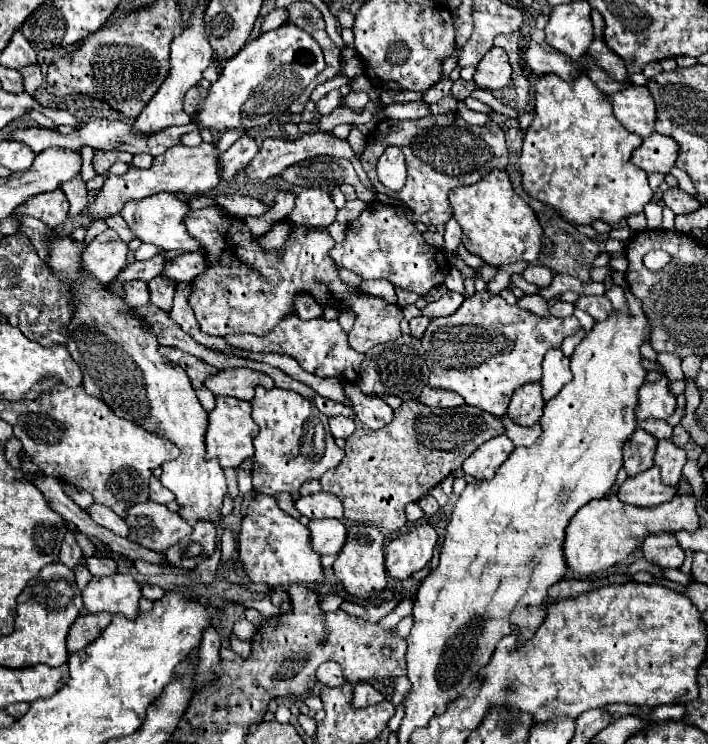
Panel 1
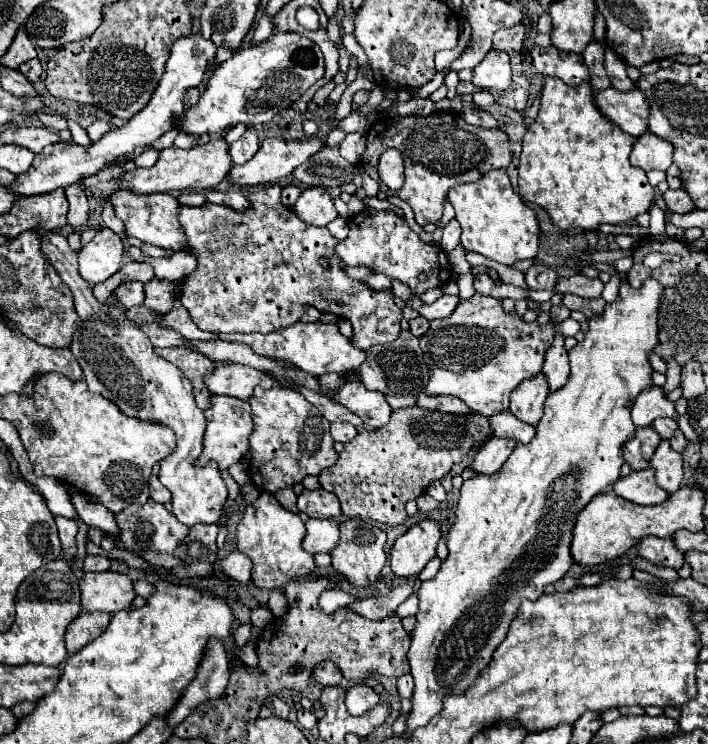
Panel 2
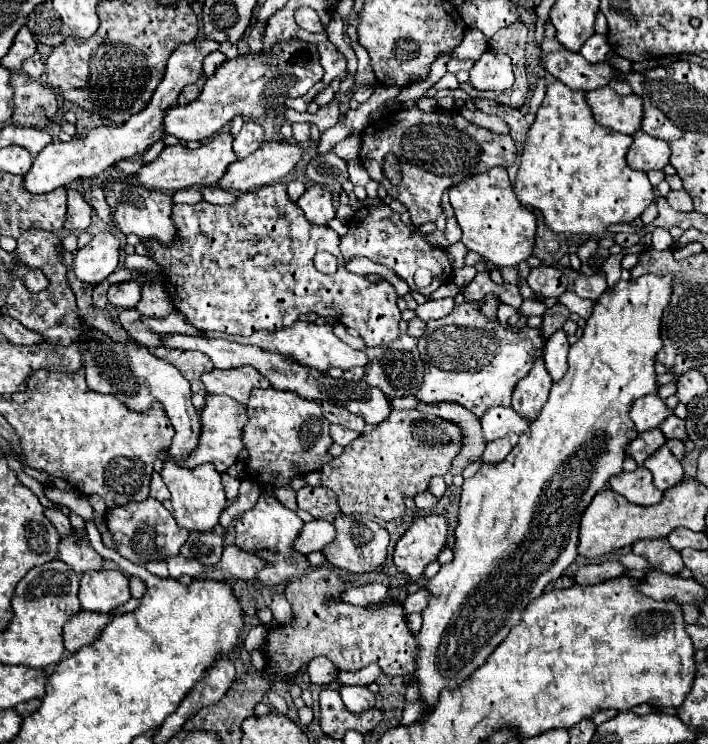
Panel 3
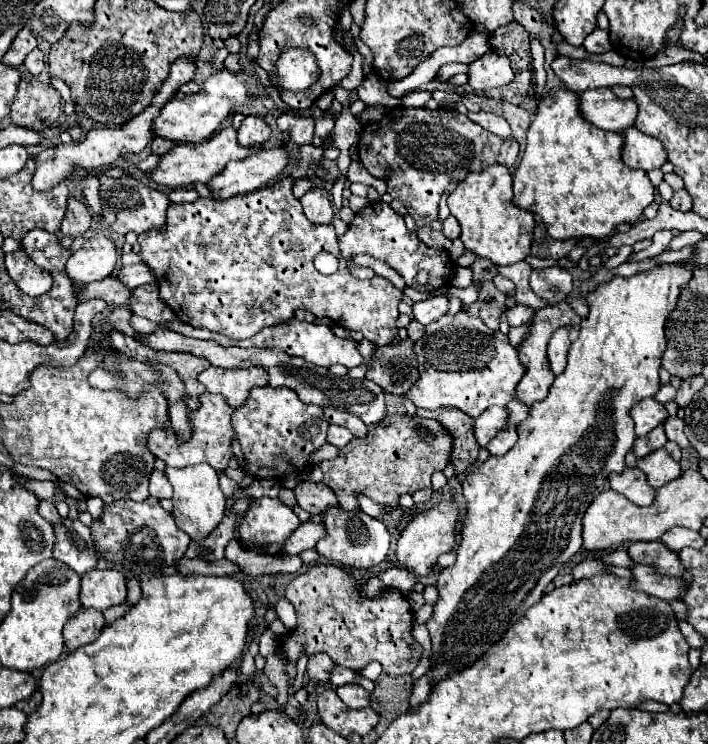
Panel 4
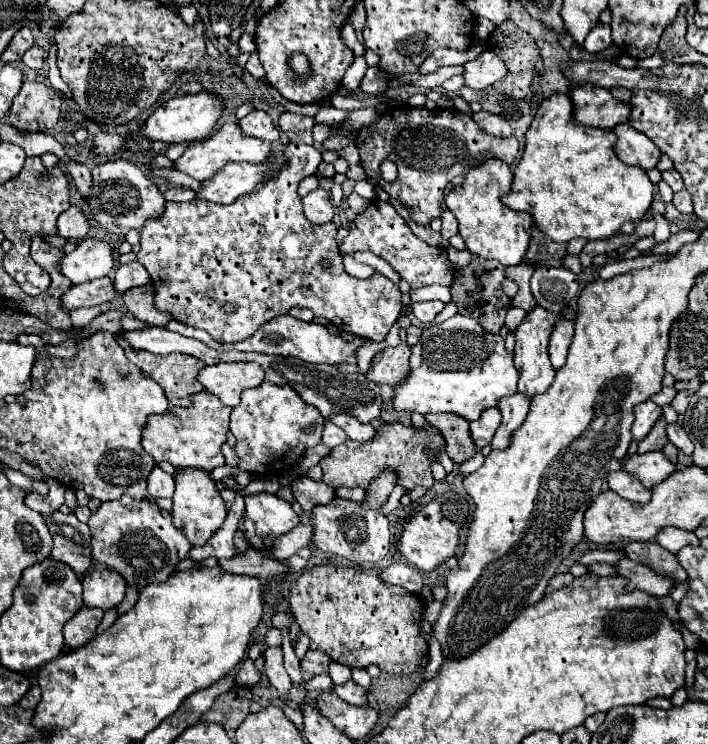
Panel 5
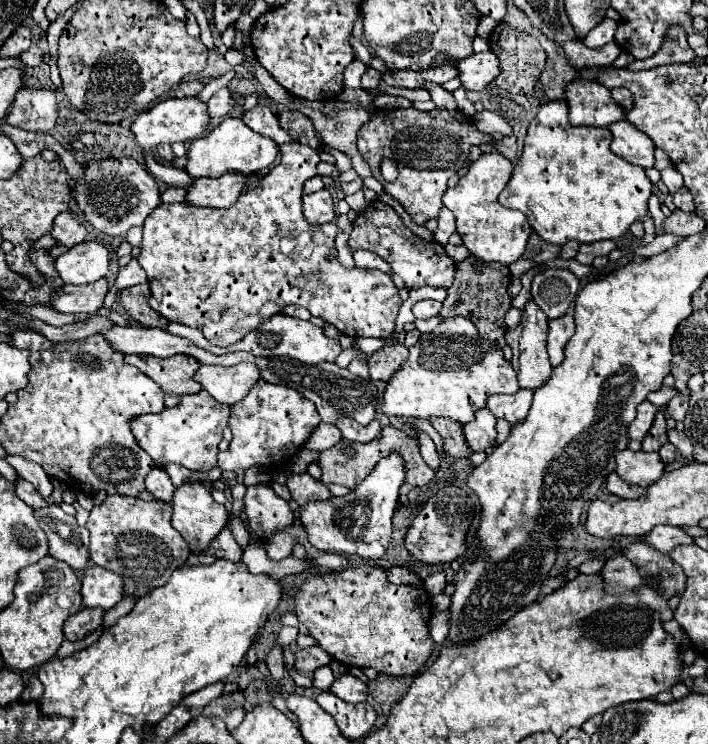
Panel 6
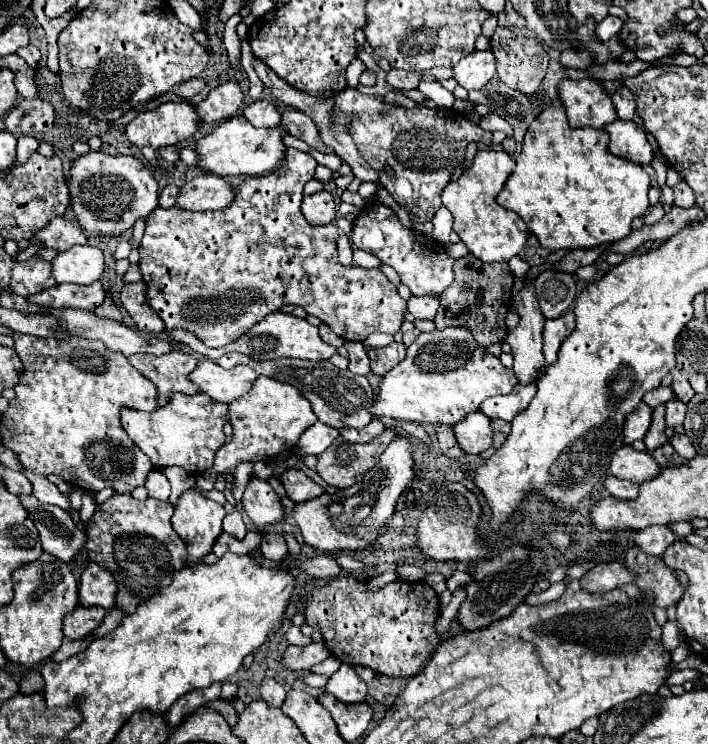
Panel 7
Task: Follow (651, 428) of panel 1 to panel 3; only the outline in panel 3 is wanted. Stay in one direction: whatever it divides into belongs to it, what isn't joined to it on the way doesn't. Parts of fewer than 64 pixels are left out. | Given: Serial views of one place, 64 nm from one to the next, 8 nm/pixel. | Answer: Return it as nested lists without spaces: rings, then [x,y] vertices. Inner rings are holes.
[[[676,414],[668,416],[662,424],[660,430],[664,432],[666,438],[678,438],[678,440],[686,440],[686,430],[684,430],[684,420],[678,418]]]

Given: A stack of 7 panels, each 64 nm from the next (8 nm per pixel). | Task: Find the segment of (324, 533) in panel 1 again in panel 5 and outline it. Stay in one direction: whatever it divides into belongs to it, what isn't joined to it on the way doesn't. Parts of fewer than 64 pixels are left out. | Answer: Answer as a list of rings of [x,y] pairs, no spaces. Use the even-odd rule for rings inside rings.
[[[298,524],[294,530],[286,532],[284,536],[278,536],[272,546],[272,556],[276,560],[286,560],[294,556],[300,548],[304,548],[312,540],[312,526],[310,524]]]

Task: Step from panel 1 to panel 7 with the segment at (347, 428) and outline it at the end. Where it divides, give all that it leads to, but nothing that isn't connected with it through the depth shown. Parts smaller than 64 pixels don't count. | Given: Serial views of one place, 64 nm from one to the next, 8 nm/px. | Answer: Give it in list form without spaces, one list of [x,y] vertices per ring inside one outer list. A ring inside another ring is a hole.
[[[316,422],[314,426],[310,426],[300,436],[300,440],[296,444],[296,452],[300,456],[304,456],[304,454],[316,454],[318,456],[318,454],[322,454],[334,442],[336,436],[338,436],[338,430],[322,424],[322,422]]]

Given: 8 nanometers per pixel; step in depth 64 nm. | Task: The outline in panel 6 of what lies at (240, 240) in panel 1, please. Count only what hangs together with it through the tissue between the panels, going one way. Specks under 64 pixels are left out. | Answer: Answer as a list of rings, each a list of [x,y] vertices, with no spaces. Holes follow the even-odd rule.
[[[294,142],[284,144],[280,156],[280,164],[262,176],[256,188],[242,192],[236,204],[226,210],[196,208],[186,202],[160,204],[144,220],[138,262],[148,274],[152,292],[150,306],[168,322],[198,328],[214,346],[230,346],[242,340],[252,328],[258,328],[288,304],[304,306],[312,316],[326,320],[350,338],[386,338],[394,334],[402,300],[392,278],[380,270],[346,270],[336,258],[336,223],[311,226],[302,214],[302,186],[308,178],[316,176],[316,164],[320,162],[318,150]]]

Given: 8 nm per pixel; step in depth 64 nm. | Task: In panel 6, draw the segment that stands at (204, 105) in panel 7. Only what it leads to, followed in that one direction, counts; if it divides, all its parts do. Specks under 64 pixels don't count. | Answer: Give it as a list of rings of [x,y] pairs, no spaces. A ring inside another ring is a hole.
[[[220,88],[220,90],[206,102],[206,106],[208,106],[210,120],[224,118],[224,116],[228,116],[228,114],[234,110],[236,98],[234,98],[234,94],[232,94],[230,88]]]

